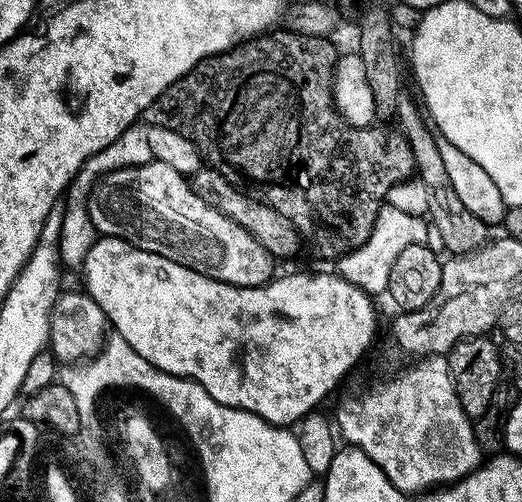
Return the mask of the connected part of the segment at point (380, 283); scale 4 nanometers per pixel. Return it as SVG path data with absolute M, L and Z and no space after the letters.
M385 202L380 205L370 238L362 246L337 259L337 275L358 286L368 295L383 295L388 289L390 270L393 269L395 259L407 246L427 243L428 232L430 236L430 226L425 217L403 213Z

